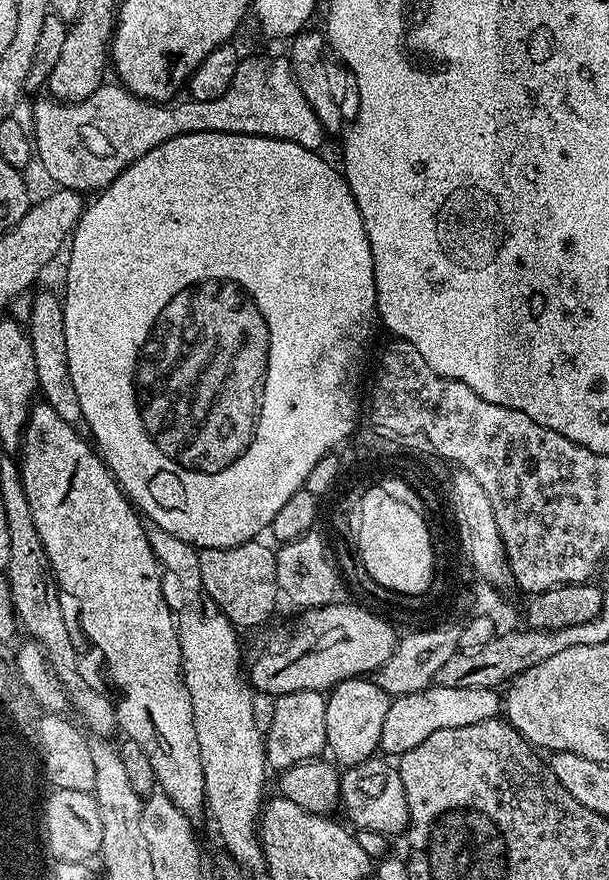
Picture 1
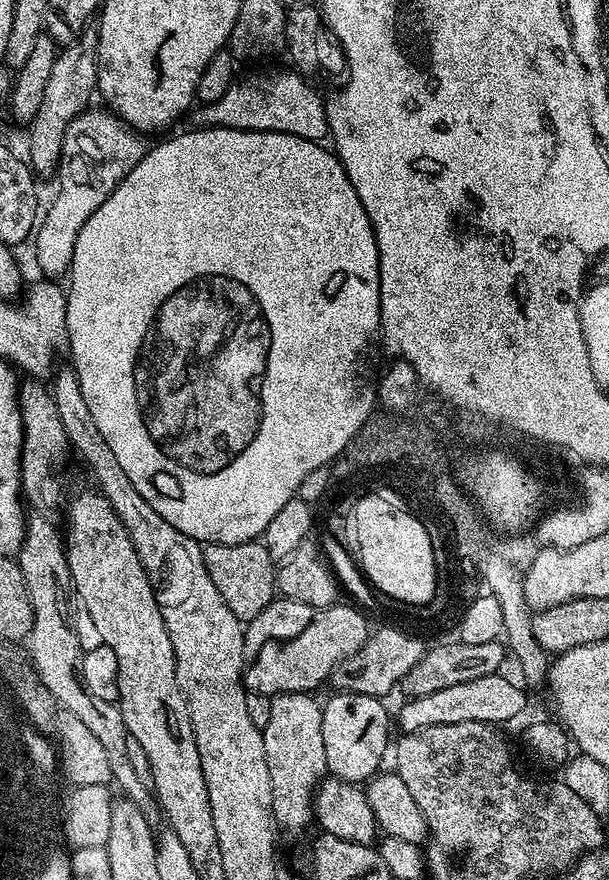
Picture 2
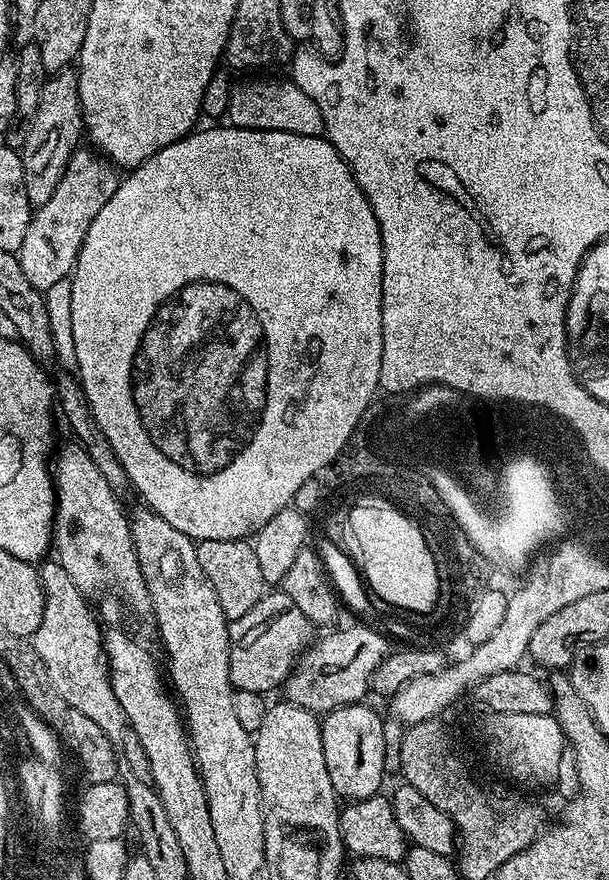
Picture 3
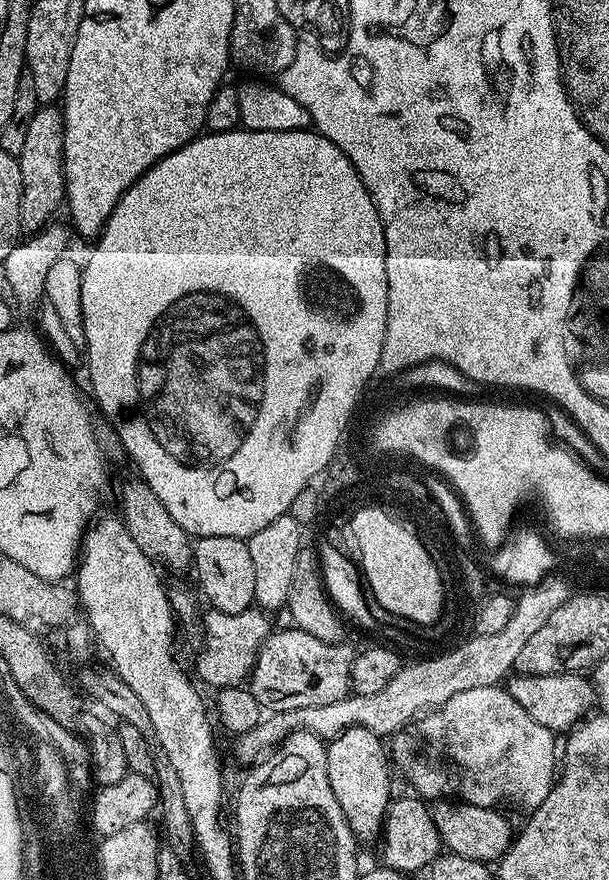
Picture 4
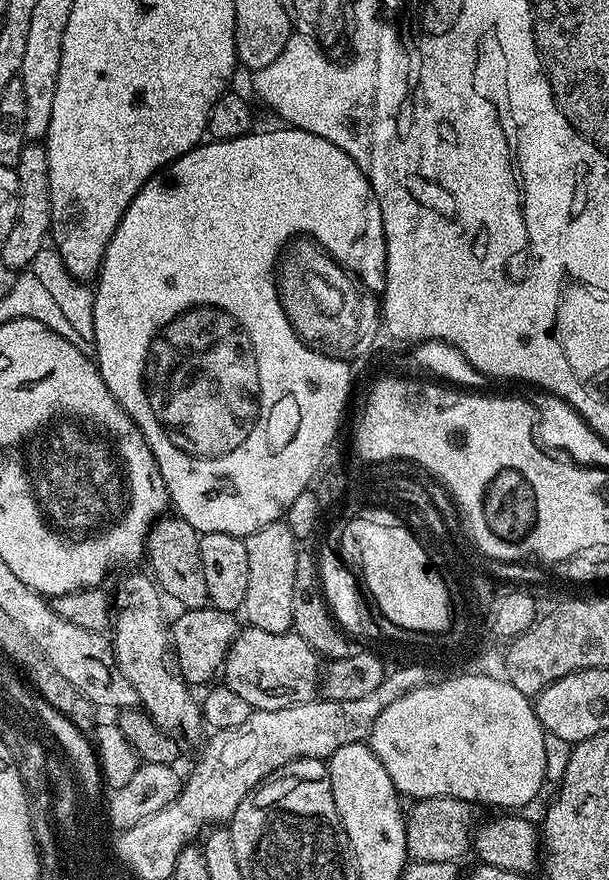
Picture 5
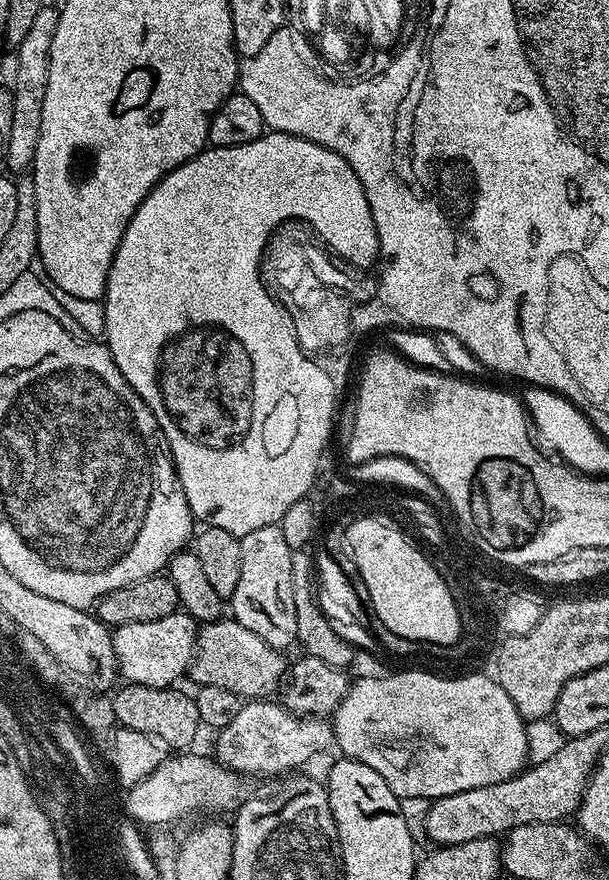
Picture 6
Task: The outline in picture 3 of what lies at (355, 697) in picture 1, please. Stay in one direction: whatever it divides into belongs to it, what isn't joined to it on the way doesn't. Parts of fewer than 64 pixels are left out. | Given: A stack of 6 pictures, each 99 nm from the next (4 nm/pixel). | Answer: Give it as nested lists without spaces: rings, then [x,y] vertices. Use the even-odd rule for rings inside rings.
[[[361,702],[335,708],[323,717],[320,726],[322,750],[326,754],[326,770],[330,770],[330,782],[337,797],[348,802],[365,800],[377,795],[381,791],[380,783],[384,780],[384,724],[380,721],[379,714],[366,705],[367,703]]]

